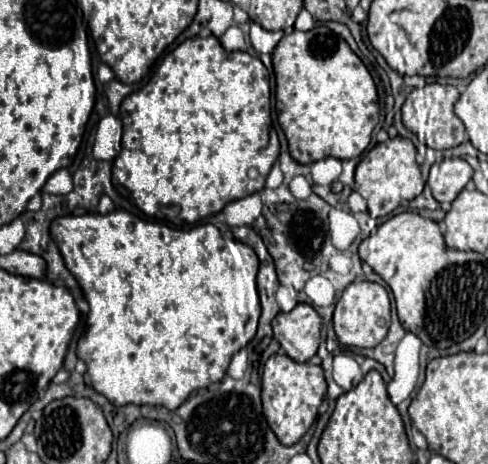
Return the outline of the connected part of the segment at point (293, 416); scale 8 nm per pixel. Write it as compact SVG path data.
M275 354L263 365L261 391L263 414L267 424L273 428L281 444L293 446L315 422L317 410L327 392L327 382L321 366L309 362L299 364L285 354Z

